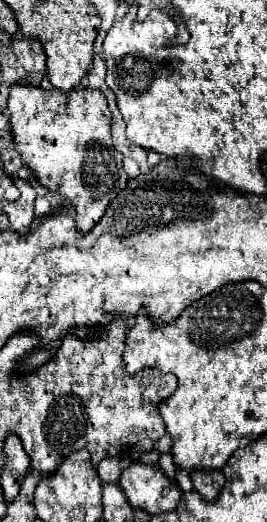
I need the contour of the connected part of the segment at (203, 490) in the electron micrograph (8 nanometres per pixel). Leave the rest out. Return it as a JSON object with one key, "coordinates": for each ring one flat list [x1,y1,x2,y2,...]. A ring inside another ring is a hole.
{"coordinates":[[217,468,213,472,191,472,191,480,193,480,193,488,205,500,215,500,215,496,219,494,219,490,225,484,223,472,217,470]]}

